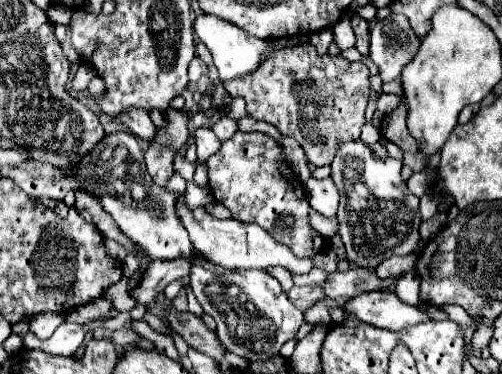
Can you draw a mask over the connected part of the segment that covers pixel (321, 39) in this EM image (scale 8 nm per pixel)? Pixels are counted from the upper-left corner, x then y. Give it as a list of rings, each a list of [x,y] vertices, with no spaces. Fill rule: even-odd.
[[[323,28],[321,32],[313,32],[311,34],[311,42],[317,48],[319,54],[327,54],[329,44],[333,42],[333,30],[331,28]]]

